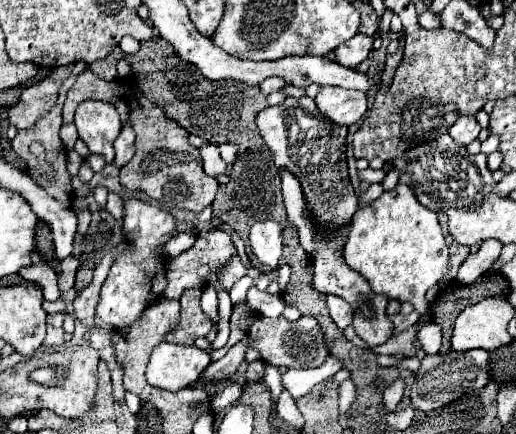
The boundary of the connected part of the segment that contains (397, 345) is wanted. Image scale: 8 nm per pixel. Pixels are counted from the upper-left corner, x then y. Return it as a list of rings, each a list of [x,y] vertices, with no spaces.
[[[414,324],[412,328],[408,328],[406,332],[398,334],[398,336],[392,336],[388,342],[380,344],[380,346],[372,348],[372,350],[380,354],[394,354],[394,352],[406,352],[408,356],[414,356],[416,348],[414,348],[414,338],[416,338],[416,332],[420,330],[420,324]]]

